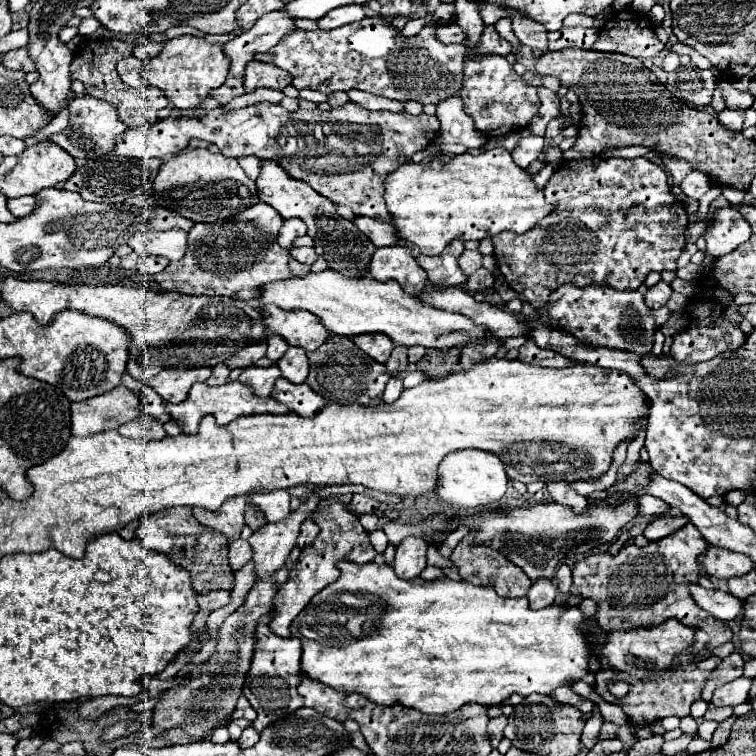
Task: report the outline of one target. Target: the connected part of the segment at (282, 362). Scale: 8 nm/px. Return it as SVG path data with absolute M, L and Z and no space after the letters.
M288 348L286 354L276 362L276 366L282 370L282 376L292 384L302 384L310 372L304 348Z

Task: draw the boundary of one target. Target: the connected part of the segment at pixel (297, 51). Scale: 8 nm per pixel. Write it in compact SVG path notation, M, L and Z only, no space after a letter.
M374 16L336 30L290 32L280 40L280 44L264 54L264 62L290 72L292 86L298 90L310 88L322 94L332 94L334 90L348 92L358 88L398 102L416 100L426 106L440 104L440 100L460 94L466 58L478 58L486 54L508 56L512 52L510 42L500 38L494 26L486 26L476 48L442 44L434 36L434 22L426 24L416 36L404 36L390 24L388 18Z

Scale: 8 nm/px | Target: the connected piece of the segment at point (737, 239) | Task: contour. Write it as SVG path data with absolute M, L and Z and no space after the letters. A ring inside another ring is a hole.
M736 206L718 208L712 218L710 230L704 234L706 254L712 258L724 256L750 238L750 224Z

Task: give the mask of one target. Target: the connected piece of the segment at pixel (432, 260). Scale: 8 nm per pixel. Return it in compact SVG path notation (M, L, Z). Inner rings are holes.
M452 240L450 248L442 252L442 256L418 256L418 264L426 270L428 280L436 288L448 288L448 286L460 286L466 284L466 276L462 274L458 266L458 258L464 252L462 240Z

